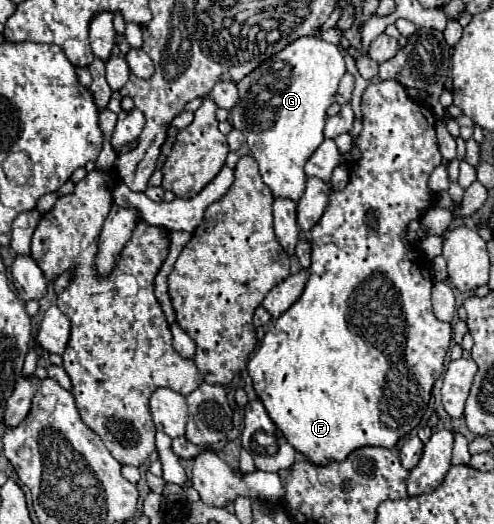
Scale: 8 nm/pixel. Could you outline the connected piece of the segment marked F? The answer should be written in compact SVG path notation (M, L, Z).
M385 80L381 84L371 84L361 98L361 112L363 112L363 130L361 136L357 138L357 146L363 152L363 158L359 162L353 162L351 174L349 174L349 184L341 192L331 192L329 206L323 214L323 218L317 222L317 226L311 232L301 232L301 238L313 240L313 254L311 254L311 266L309 266L309 280L305 286L305 292L301 298L287 310L283 312L273 324L269 326L265 338L261 340L259 348L251 356L247 364L247 372L253 378L253 388L257 396L261 398L269 418L277 422L277 428L289 438L289 444L301 452L311 464L315 466L325 466L329 462L341 462L345 460L355 448L363 446L383 446L383 448L395 448L397 442L409 434L413 428L419 426L429 398L431 398L431 388L439 374L443 372L443 362L445 354L449 350L451 342L451 326L447 322L439 322L431 310L431 288L433 288L433 278L429 274L429 264L423 260L417 248L411 248L405 240L405 228L411 220L419 220L423 212L431 206L433 194L427 188L427 180L431 172L441 164L441 152L437 146L435 138L435 116L431 110L417 100L411 100L405 92L405 88L397 80Z

